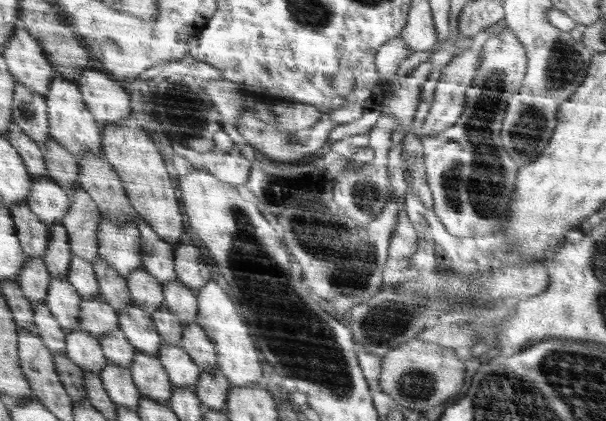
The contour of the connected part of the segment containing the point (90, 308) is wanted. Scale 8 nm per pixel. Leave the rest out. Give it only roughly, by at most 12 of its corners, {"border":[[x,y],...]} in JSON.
{"border":[[100,293],[81,299],[83,330],[98,341],[119,329],[117,311]]}

